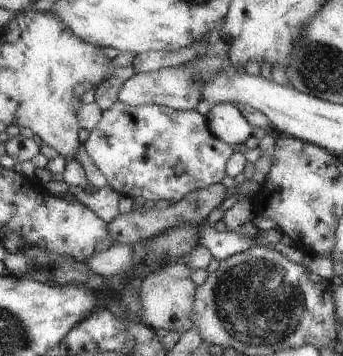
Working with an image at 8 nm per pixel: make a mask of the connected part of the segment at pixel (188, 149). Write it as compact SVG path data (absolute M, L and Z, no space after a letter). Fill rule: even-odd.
M120 101L101 112L99 121L89 131L89 138L82 145L87 156L107 180L106 186L117 195L131 199L143 198L154 203L167 200L170 204L183 199L189 192L221 183L227 160L233 153L231 145L223 143L207 131L204 116L195 110L181 111L162 105L130 106Z

